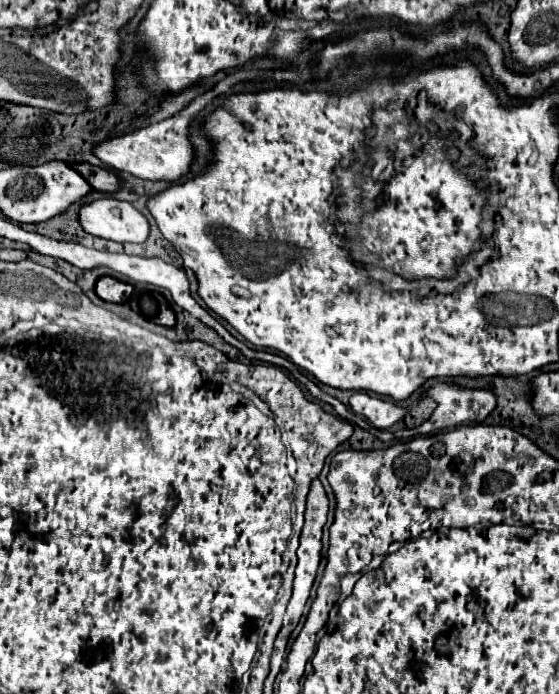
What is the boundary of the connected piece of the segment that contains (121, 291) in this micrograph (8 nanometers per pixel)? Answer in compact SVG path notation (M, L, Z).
M102 276L96 282L96 294L106 302L126 302L132 294L134 286L122 280L116 280L112 276Z

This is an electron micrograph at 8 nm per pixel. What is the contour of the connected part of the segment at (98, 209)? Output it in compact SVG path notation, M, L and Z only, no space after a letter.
M116 198L94 200L80 208L80 224L86 232L114 242L144 242L150 224L130 202Z

